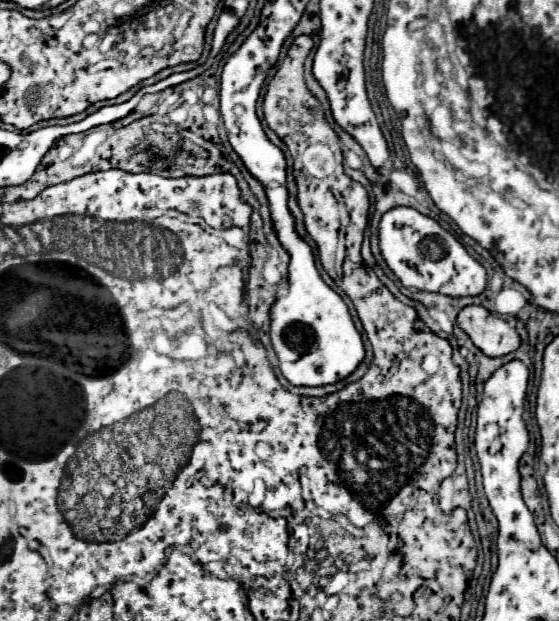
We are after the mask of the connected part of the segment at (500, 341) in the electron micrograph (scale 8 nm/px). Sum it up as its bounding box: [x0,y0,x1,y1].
[458,306,520,356]

